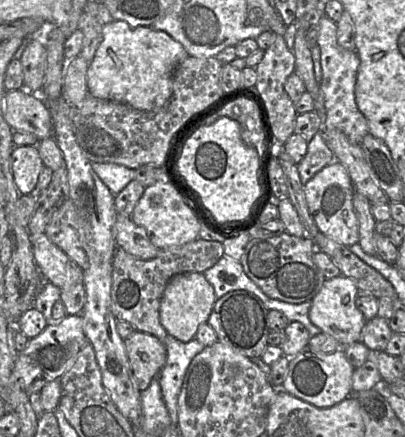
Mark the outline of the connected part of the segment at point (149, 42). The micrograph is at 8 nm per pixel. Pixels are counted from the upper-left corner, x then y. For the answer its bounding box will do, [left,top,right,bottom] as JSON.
[87,20,189,111]

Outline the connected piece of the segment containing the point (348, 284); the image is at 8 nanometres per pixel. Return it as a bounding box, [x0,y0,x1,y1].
[309,275,366,346]

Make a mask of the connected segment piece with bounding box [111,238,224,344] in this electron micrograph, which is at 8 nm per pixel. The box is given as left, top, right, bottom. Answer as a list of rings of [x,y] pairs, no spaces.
[[[197,238],[181,246],[160,250],[155,258],[149,260],[139,259],[118,247],[113,259],[111,286],[112,312],[114,316],[117,320],[129,322],[137,331],[157,337],[165,344],[168,333],[160,323],[159,310],[166,285],[170,279],[177,274],[190,272],[204,273],[207,269],[213,267],[223,255],[224,246],[222,243],[217,241],[206,241],[201,238]]]

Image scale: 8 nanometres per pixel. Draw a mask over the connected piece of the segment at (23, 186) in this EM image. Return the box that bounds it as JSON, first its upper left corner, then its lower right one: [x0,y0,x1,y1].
[10,145,44,195]

